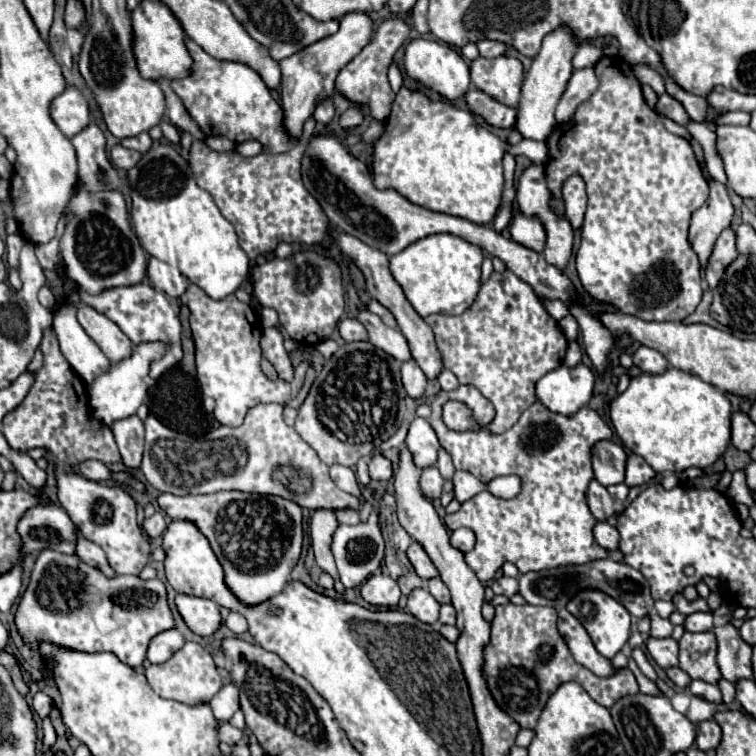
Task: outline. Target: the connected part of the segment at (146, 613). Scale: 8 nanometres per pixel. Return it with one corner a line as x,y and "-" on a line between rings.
44,549
38,553
28,589
20,599
14,619
16,619
16,629
22,641
32,651
38,651
40,643
52,643
64,649
84,651
84,653
110,651
124,665
132,669
142,669
148,643
152,641
152,637
176,627
176,621
166,601
166,587
160,579
144,581
138,575
114,575
112,579
108,579
102,571
82,563
76,555
64,555
52,549

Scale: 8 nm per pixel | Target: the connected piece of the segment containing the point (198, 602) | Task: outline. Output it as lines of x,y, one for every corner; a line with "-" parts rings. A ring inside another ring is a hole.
176,595
176,607
182,619
186,621
186,625
190,627
190,631
196,635
210,637
218,631
222,623
222,617
218,611
220,607
210,599
192,597
192,595

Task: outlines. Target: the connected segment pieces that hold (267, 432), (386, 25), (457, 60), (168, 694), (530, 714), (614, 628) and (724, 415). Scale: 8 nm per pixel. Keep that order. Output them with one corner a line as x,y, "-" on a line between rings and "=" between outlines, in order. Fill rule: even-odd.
260,403
246,413
240,427
218,427
204,437
184,437
184,433
164,427
156,417
146,419
146,445
142,473
160,493
206,495
218,491
246,491
258,495
278,495
298,503
302,509
360,509
354,495
340,491
328,475
328,465
302,441
294,427
282,419
282,405
=
394,17
394,19
386,19
374,33
372,41
360,51
360,55
356,55
338,75
336,79
336,91
342,93
344,97
348,97
354,103
366,105
370,109
370,115
378,121
386,121
386,117
390,115
390,105
394,101
394,91
390,89
388,83
388,67
392,63
392,57
396,53
396,49
402,47
402,43
408,39
410,27
404,19
=
422,37
412,39
404,49
404,69
410,79
426,85
450,101
462,97
470,87
470,69
466,61
454,49
450,49
450,45
440,41
428,41
=
190,641
180,651
176,651
172,655
172,659
168,659
166,663
160,663
160,665
148,665
144,673
146,673
150,687
160,697
176,699
186,705
210,701
218,693
218,689
222,687
222,679
218,675
218,669
214,665
212,655
200,643
190,643
=
498,605
492,621
490,641
484,647
482,675
486,679
488,691
492,693
496,705
508,713
520,727
534,729
536,721
548,701
548,697
566,681
578,681
588,695
604,707
612,707
620,697
636,695
638,683
634,683
632,671
620,669
612,677
596,677
586,667
572,659
572,653
556,629
558,613
554,607
536,605
-
532,675
538,685
538,695
532,697
=
584,589
584,591
576,593
576,597
572,597
568,601
566,609
584,625
584,629
588,631
588,635
594,641
594,647
604,657
612,659
626,645
626,641
630,637
630,613
626,611
626,607
622,607
622,603
608,597
606,593
594,591
594,589
=
668,367
662,375
642,373
632,377
630,387
610,403
610,419
624,445
646,459
656,473
680,473
688,467
710,467
724,455
730,443
730,401
718,387
702,381
698,375

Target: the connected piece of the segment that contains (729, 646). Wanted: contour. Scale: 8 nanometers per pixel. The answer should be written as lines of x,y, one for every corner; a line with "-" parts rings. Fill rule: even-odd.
730,623
714,627
718,637
718,665
726,681
732,685
740,679
754,679
752,677
752,647
742,641
738,629

